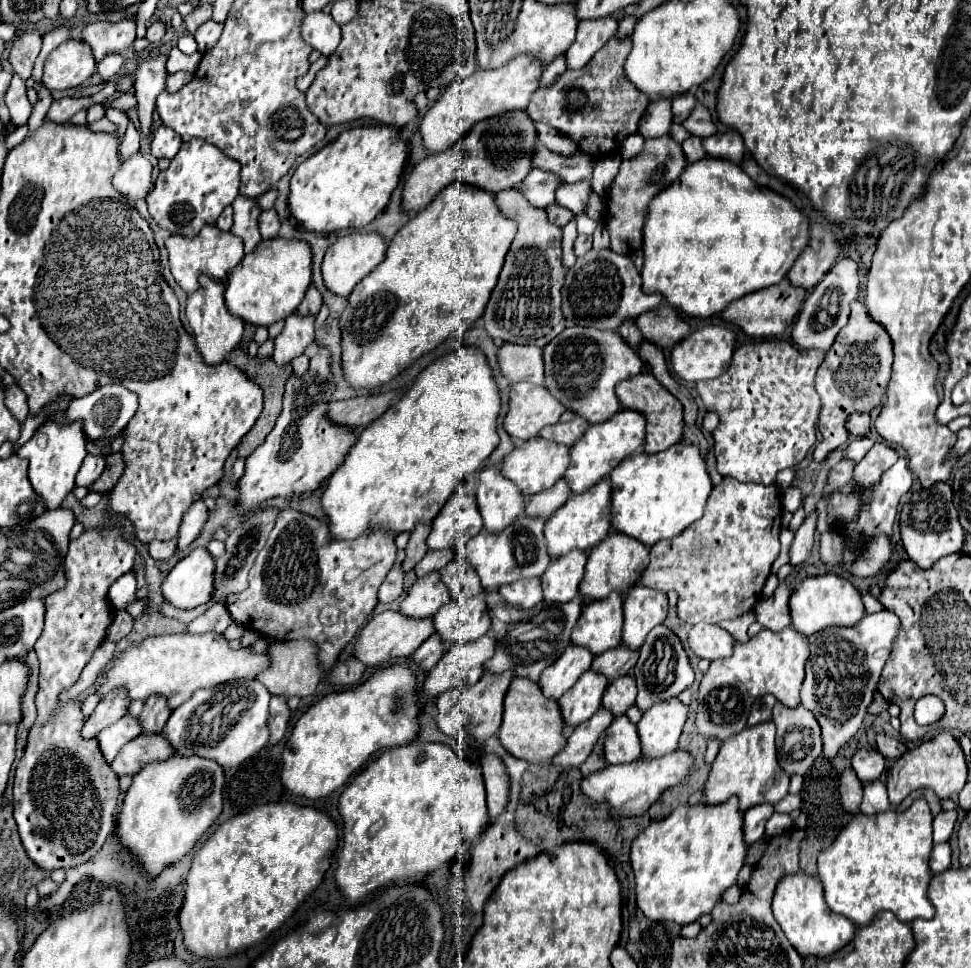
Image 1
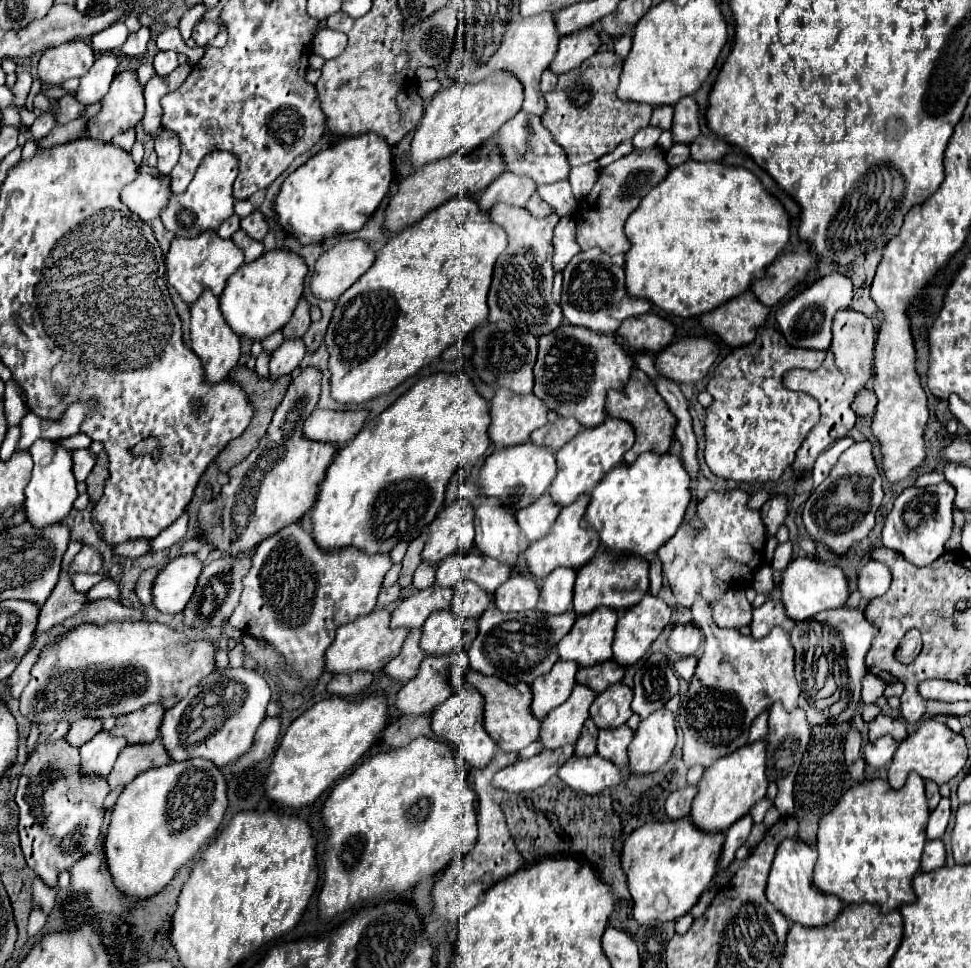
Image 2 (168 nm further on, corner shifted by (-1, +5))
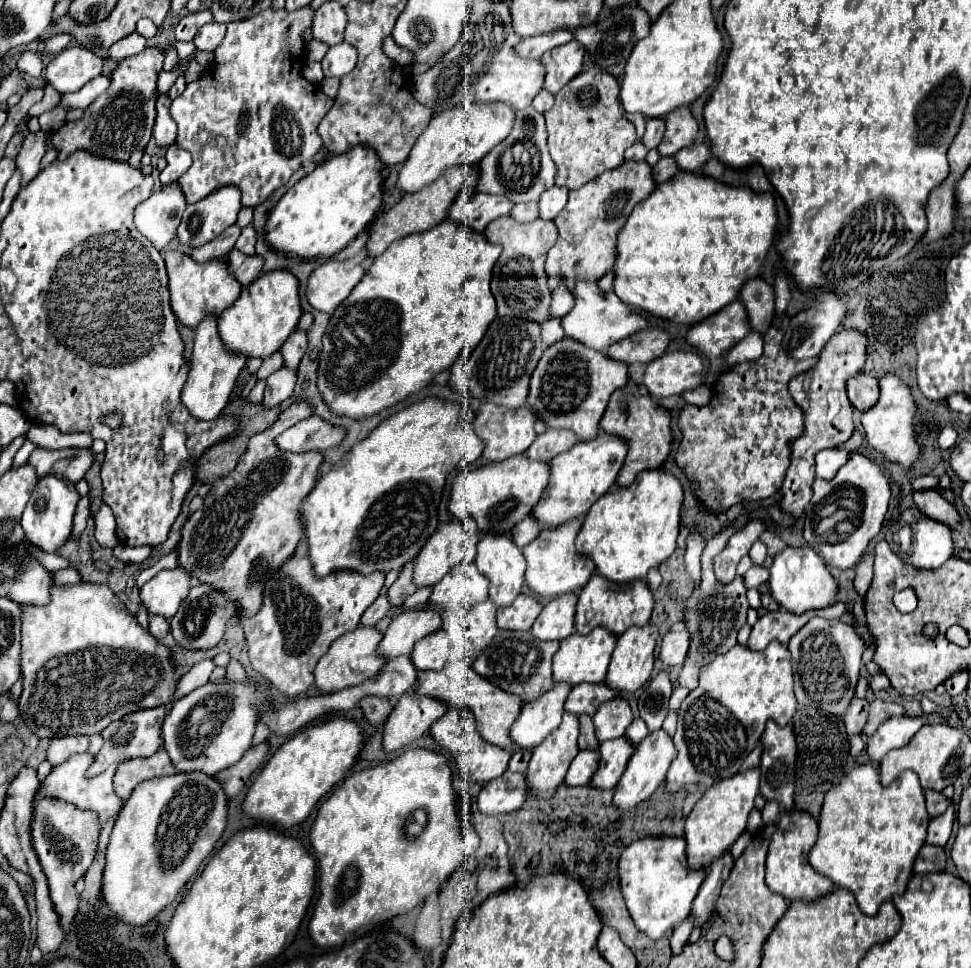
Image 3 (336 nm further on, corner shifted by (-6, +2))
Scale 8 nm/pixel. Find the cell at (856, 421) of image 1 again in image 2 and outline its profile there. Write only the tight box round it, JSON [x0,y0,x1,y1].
[851,388,877,416]

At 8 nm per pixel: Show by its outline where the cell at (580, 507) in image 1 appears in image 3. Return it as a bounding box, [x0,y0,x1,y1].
[522,521,594,599]

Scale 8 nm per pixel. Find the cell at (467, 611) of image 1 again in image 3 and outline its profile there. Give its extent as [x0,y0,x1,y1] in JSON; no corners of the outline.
[412,629,450,671]

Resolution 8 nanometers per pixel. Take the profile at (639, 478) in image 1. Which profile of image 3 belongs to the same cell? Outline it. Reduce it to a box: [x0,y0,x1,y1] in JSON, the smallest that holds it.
[576,469,682,583]

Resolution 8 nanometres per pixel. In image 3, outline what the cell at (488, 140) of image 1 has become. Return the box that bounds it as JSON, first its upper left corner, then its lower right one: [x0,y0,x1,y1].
[366,165,480,257]

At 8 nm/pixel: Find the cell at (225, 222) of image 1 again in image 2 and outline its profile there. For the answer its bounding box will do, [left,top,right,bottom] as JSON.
[217,216,239,240]

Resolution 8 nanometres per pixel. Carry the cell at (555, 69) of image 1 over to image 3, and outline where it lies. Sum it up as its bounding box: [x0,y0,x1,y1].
[534,89,554,113]

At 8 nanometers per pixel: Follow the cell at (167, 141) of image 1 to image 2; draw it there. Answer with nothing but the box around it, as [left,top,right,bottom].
[155,130,179,174]

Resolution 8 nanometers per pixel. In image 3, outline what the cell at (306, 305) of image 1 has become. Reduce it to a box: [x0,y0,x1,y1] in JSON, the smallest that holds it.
[282,329,308,367]

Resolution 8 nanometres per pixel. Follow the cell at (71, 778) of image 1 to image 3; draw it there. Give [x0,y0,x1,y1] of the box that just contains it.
[30,797,100,931]

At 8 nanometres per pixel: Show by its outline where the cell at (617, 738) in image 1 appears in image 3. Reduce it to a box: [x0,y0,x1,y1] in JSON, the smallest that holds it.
[590,737,634,789]

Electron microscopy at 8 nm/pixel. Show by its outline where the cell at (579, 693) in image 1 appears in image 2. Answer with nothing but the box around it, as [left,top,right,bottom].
[539,686,595,750]

